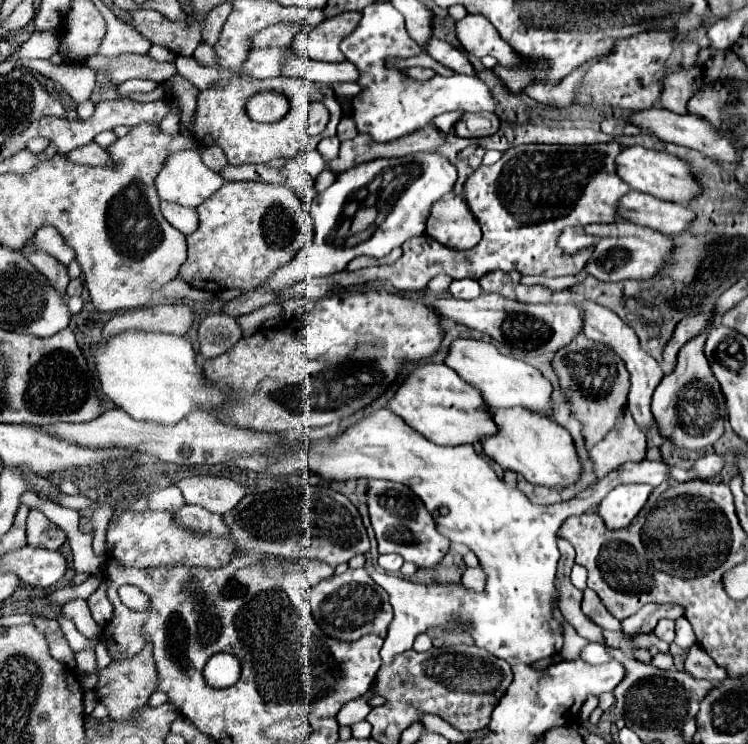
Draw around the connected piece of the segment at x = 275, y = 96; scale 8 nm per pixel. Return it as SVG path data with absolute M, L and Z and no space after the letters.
M259 91L251 95L245 109L253 121L279 121L289 111L289 99L277 91Z

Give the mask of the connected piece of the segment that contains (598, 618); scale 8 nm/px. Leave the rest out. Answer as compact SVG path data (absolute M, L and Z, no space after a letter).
M585 589L585 597L583 597L583 603L581 603L581 609L601 629L617 629L617 625L619 625L619 621L607 611L607 607L601 603L599 595L593 589Z

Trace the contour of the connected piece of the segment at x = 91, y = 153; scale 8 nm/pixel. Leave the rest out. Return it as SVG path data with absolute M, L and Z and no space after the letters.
M89 143L89 145L77 147L67 157L73 163L83 163L83 165L109 165L111 163L109 151L103 149L103 147L97 147L97 143Z

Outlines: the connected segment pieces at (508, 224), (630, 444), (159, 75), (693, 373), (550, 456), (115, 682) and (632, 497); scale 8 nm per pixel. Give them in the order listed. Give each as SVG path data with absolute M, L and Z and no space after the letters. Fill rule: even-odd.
M611 141L611 143L595 143L595 145L517 145L511 147L503 153L503 157L491 165L485 167L481 165L475 173L471 173L463 185L463 199L471 213L477 217L479 227L481 227L481 241L473 249L463 249L463 251L453 251L439 241L435 241L429 235L419 235L415 239L407 239L403 243L403 255L383 267L369 267L365 269L363 283L367 281L387 281L399 291L407 293L417 293L423 291L429 283L431 277L439 273L447 273L453 279L481 279L485 273L491 271L517 271L521 275L543 275L543 277L561 277L561 275L575 275L579 273L593 247L585 247L577 251L575 255L567 255L557 247L557 239L563 233L567 225L589 225L589 223L613 223L619 219L617 215L617 205L623 195L631 191L631 187L617 175L617 165L615 157L621 153L621 145Z
M625 407L623 413L617 417L615 429L591 449L597 475L605 477L609 471L615 471L627 461L643 459L647 445L647 435L641 431L641 427L635 423L629 409Z
M119 55L113 59L107 57L91 57L93 69L103 69L109 75L109 81L121 85L129 79L151 79L157 83L165 83L171 75L177 73L173 63L157 63L149 55Z
M705 329L703 333L699 333L697 337L687 341L685 347L681 347L681 351L677 353L677 365L675 365L673 373L669 373L661 379L661 383L657 385L657 389L653 393L653 403L651 403L651 413L659 427L661 437L665 437L673 445L685 447L685 449L695 449L693 439L707 435L713 429L719 429L719 437L721 437L723 421L727 415L725 395L721 393L719 381L713 377L709 361L703 353L707 335L709 335L709 329ZM671 401L677 401L673 409L671 409Z
M513 407L513 411L501 411L501 409L493 409L493 411L497 411L497 423L501 423L501 435L497 435L497 439L485 439L483 449L495 463L499 463L503 469L521 473L533 485L543 485L549 489L565 489L581 477L583 473L581 461L573 445L573 437L569 435L567 429L563 429L561 425L557 425L545 415L535 415L533 411L525 411L521 407Z
M139 653L127 661L111 661L99 675L99 683L95 687L95 695L109 709L109 715L117 721L129 721L131 715L147 705L149 697L157 691L157 671L151 653Z
M621 485L615 487L601 503L599 503L599 515L605 519L605 525L609 529L621 529L627 527L635 515L643 509L651 495L651 485Z

